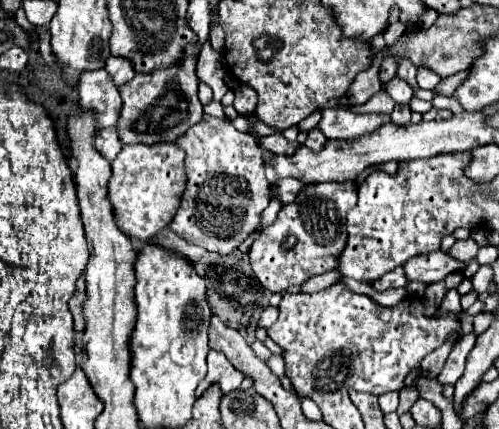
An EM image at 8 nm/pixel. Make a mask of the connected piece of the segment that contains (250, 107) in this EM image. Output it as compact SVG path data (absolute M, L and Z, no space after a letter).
M240 83L238 92L235 92L234 108L238 113L254 113L254 105L256 105L256 91L246 85L246 83Z

